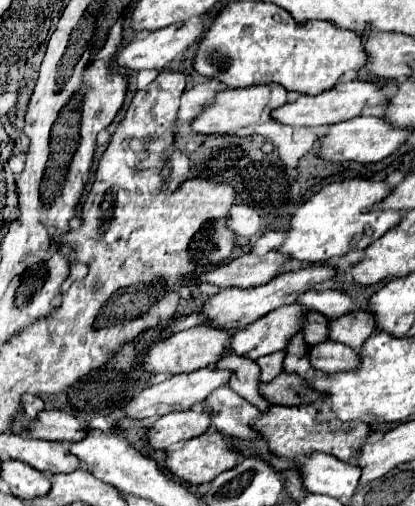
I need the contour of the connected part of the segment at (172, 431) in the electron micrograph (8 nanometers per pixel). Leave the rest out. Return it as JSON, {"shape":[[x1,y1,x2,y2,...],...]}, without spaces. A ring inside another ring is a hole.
{"shape":[[202,406,184,410,184,412,172,412,162,416,150,430,148,440,152,448,170,448,172,444,186,442,190,438,196,438,204,434,212,424,212,412,204,410]]}

